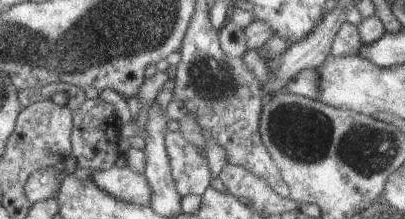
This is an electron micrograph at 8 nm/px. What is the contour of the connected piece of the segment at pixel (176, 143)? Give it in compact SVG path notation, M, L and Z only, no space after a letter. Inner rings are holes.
M179 130L169 131L166 136L167 150L171 157L173 178L175 179L177 190L183 197L196 194L203 196L210 185L212 185L212 172L209 166L208 156L206 151L202 153L198 147L194 147L192 143L188 143Z

